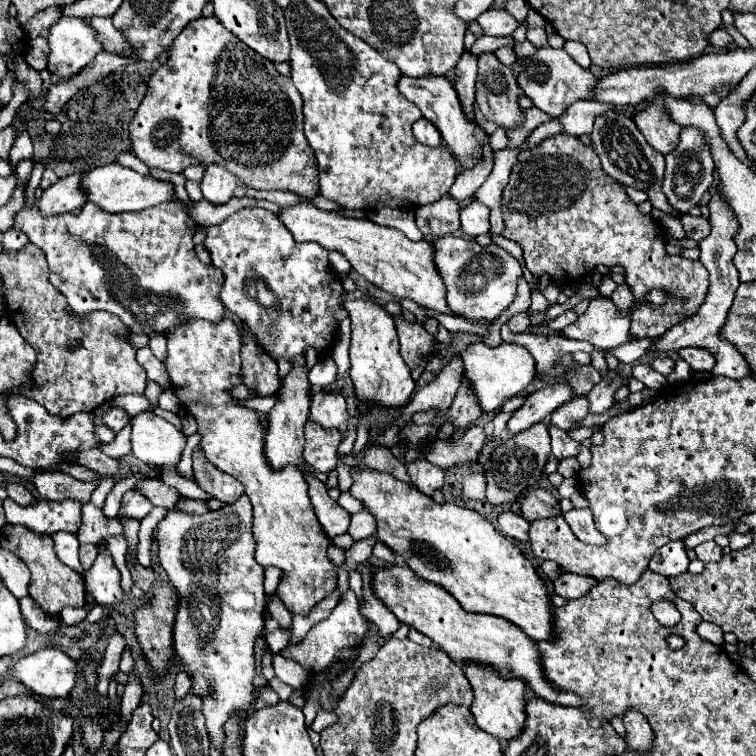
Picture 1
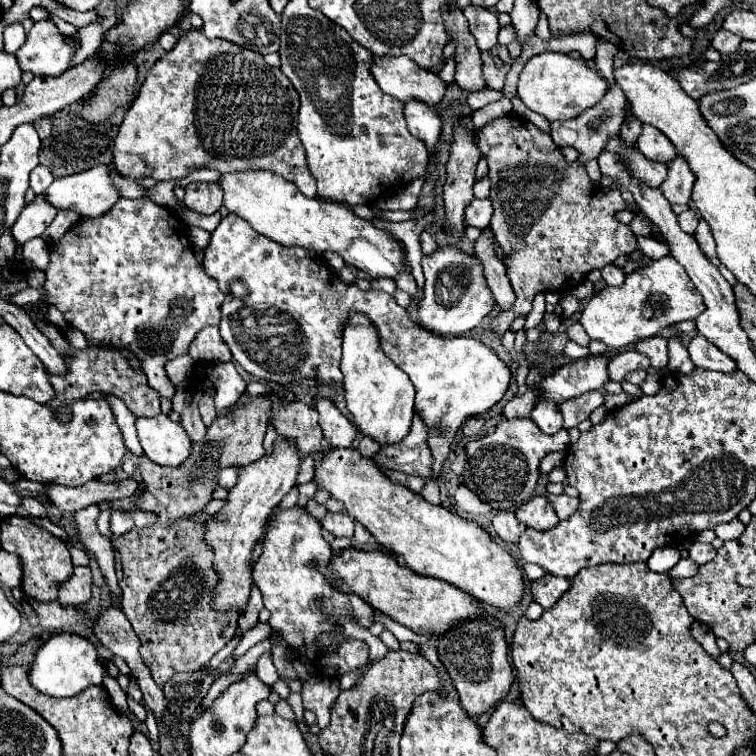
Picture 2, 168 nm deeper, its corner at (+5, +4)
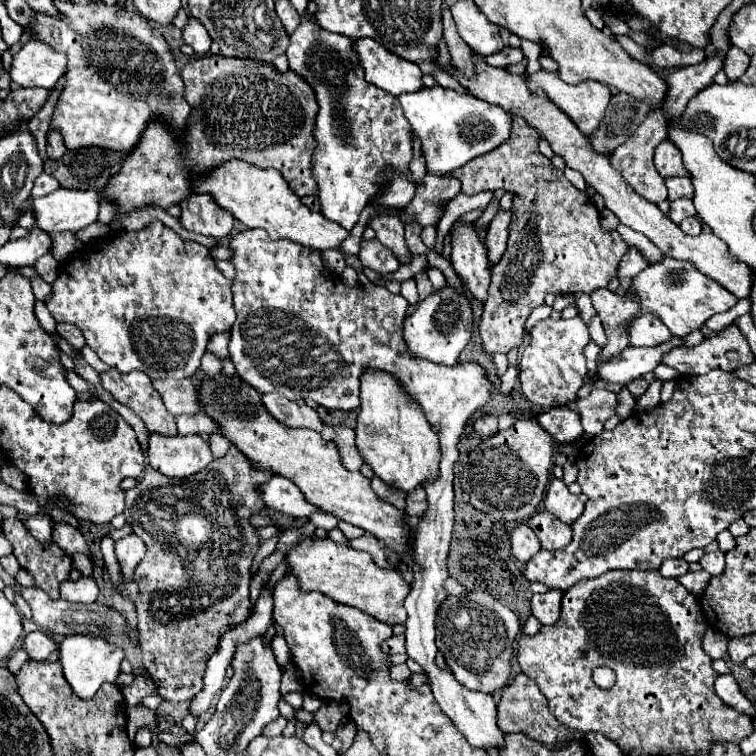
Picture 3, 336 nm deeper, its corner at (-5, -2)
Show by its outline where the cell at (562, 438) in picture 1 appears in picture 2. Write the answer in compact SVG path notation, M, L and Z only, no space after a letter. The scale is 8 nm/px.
M550 400L538 402L534 406L534 410L530 412L530 418L534 420L534 424L544 434L556 434L564 426L564 420L562 420L562 414L558 410L558 404L556 402L550 402Z

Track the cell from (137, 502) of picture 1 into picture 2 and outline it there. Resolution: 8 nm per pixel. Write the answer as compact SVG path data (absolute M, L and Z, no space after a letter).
M114 510L114 512L112 512L112 518L110 518L110 532L112 532L110 542L118 540L118 538L124 536L126 532L130 532L132 528L134 528L132 518L130 518L124 510Z

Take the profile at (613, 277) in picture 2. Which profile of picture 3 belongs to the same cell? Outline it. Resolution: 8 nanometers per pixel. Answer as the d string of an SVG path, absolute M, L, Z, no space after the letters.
M630 248L626 256L622 256L620 264L618 264L618 278L624 280L624 278L634 278L638 276L642 270L646 268L646 260L638 254L636 248Z

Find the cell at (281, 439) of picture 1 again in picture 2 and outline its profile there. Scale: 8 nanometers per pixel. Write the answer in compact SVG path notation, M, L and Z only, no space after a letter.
M276 440L272 456L260 458L256 464L248 464L240 468L240 478L234 488L230 488L230 496L220 514L206 522L206 542L214 550L214 568L220 572L220 588L216 594L216 608L240 608L246 610L246 602L250 598L250 568L248 560L252 556L254 544L262 536L262 526L270 514L270 510L292 490L300 468L298 448L288 440Z

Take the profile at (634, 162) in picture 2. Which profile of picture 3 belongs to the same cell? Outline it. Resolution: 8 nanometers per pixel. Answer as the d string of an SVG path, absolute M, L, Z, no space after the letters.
M674 176L674 178L666 178L666 188L668 188L668 200L676 200L682 196L692 198L694 194L694 186L690 182L688 176Z

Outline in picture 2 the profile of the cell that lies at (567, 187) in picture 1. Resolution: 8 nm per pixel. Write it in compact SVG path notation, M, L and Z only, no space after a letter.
M512 114L496 118L480 132L480 156L488 160L488 180L490 180L490 200L494 206L490 228L502 246L506 256L506 276L516 294L516 302L510 310L500 310L498 322L490 324L492 334L502 336L514 318L526 316L532 308L532 300L538 292L570 292L586 280L592 270L602 270L606 262L614 262L622 254L632 254L636 250L636 236L630 226L620 224L614 218L614 212L624 210L626 202L620 196L620 190L602 192L594 186L584 168L578 162L566 164L560 148L552 142L550 134L538 130L532 122L516 118Z

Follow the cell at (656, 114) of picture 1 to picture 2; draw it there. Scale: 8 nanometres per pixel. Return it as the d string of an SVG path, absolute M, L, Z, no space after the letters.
M644 124L642 128L644 128L644 132L640 134L638 150L640 150L648 160L662 162L662 164L672 162L672 160L676 158L676 148L672 148L672 144L668 144L668 138L666 138L660 130L648 128L646 124Z

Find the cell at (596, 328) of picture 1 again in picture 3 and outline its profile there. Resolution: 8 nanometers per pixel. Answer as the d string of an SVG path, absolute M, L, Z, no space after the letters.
M664 258L660 264L642 270L642 274L632 280L628 294L638 298L638 314L634 318L640 318L642 314L654 314L678 338L700 330L710 316L726 312L738 302L738 298L720 288L718 282L706 278L704 274L698 274L698 270L690 266L690 262L680 262L674 258Z

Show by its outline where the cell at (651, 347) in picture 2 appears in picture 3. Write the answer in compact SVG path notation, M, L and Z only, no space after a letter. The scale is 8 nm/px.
M646 314L634 322L630 328L632 346L660 346L672 338L670 330L652 314Z

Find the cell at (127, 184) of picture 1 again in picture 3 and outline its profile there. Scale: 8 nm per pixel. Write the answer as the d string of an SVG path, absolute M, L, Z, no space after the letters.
M58 188L56 192L34 200L36 226L48 234L62 230L78 232L80 228L96 222L100 200L102 196L98 190Z

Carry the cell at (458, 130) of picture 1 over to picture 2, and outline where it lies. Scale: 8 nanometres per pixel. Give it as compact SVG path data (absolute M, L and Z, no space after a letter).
M372 56L370 72L386 94L402 102L416 98L426 104L438 104L446 94L446 84L408 56Z

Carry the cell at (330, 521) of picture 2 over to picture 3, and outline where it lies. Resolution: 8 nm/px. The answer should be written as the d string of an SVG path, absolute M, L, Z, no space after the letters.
M364 534L364 536L360 536L360 538L352 538L352 540L348 540L348 544L350 544L352 548L356 548L356 550L368 552L368 554L374 558L374 562L376 562L378 566L394 568L392 564L386 562L386 554L384 554L384 550L380 548L380 542L378 542L372 534Z

